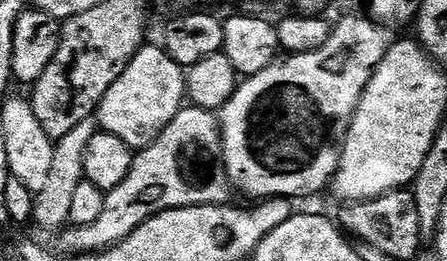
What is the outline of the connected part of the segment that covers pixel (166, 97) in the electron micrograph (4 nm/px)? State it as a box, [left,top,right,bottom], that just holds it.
[97,44,187,152]

